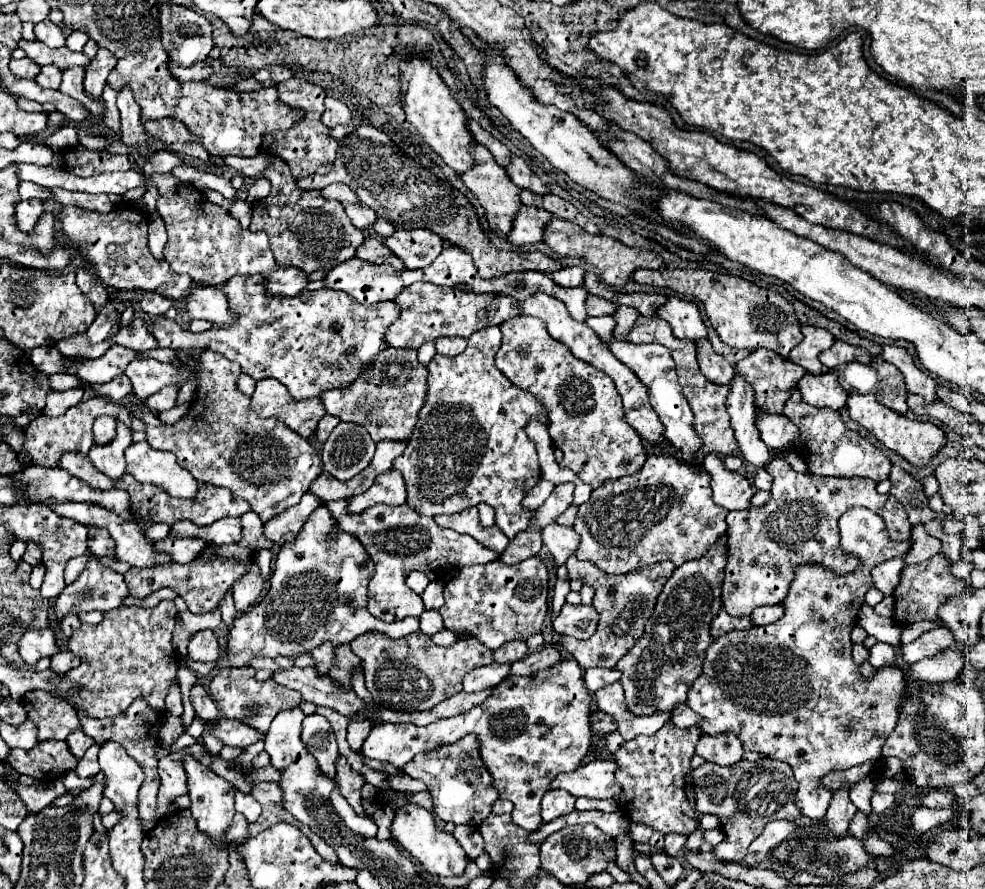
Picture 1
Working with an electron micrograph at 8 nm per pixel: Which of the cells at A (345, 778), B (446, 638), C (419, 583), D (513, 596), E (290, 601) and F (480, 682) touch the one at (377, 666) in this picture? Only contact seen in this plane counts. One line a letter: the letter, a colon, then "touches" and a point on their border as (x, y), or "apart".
A: apart
B: touches (442, 646)
C: apart
D: touches (477, 640)
E: touches (382, 634)
F: touches (471, 671)

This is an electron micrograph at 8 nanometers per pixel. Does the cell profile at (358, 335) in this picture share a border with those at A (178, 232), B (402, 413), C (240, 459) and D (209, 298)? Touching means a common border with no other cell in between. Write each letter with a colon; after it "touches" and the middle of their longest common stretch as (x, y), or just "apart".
A: touches (263, 286)
B: touches (357, 377)
C: touches (225, 357)
D: touches (230, 307)

